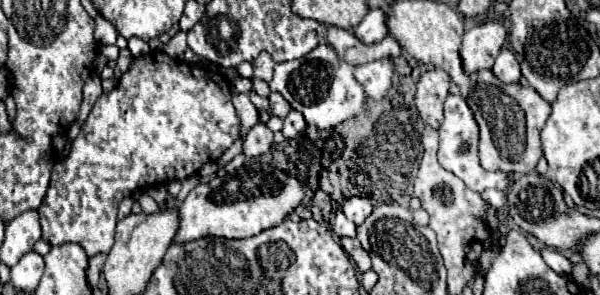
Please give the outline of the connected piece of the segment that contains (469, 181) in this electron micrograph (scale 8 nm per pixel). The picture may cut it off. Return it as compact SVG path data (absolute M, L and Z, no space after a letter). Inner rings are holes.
M450 93L446 103L444 103L444 123L440 127L440 147L438 147L438 161L444 169L452 171L454 175L458 175L472 191L486 191L486 189L500 189L504 191L508 187L508 179L506 179L506 173L502 171L496 171L496 173L490 173L490 171L484 171L480 167L480 161L478 161L478 125L472 117L472 111L470 107L466 105L466 99L458 93ZM468 143L468 151L464 151L462 147Z

